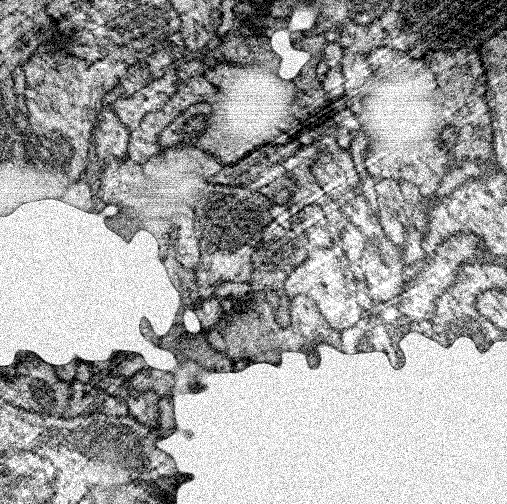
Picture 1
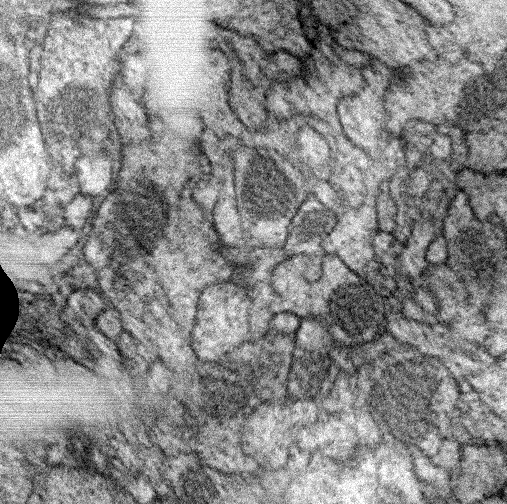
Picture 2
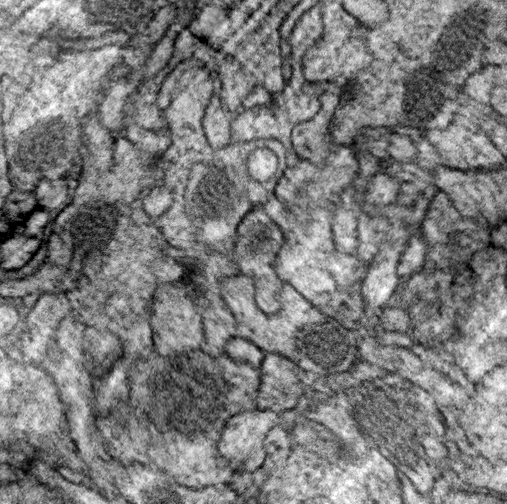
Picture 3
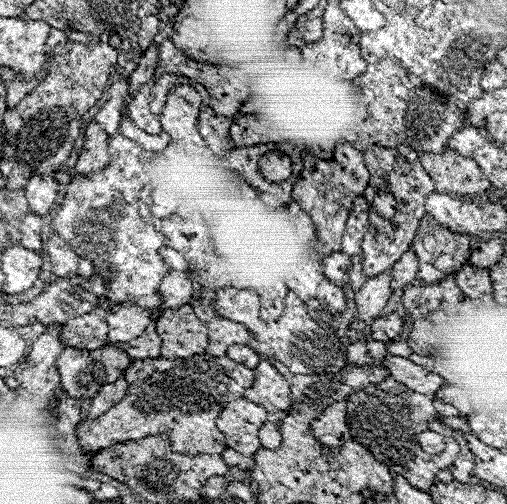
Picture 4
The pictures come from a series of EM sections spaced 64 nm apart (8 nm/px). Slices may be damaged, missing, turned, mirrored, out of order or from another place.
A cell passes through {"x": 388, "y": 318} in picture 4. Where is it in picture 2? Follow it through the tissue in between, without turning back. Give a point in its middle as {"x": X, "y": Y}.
{"x": 422, "y": 298}

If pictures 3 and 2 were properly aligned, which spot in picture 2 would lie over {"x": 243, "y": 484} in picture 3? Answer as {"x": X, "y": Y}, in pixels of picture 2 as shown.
{"x": 268, "y": 480}

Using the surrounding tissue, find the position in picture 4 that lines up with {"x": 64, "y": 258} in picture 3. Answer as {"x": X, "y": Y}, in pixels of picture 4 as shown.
{"x": 70, "y": 275}

